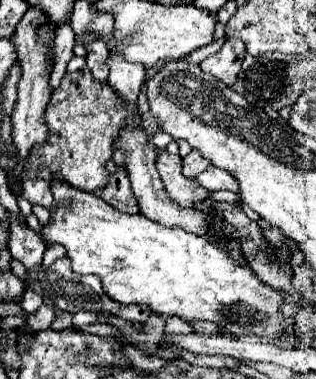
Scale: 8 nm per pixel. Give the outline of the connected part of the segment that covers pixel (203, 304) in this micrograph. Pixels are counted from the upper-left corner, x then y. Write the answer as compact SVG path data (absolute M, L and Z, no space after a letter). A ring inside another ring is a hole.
M57 181L53 185L53 197L57 201L57 207L55 211L51 211L49 225L43 227L45 235L49 237L49 241L65 245L75 273L97 275L111 299L125 305L147 305L153 313L161 313L165 317L175 315L185 323L211 321L219 327L221 333L233 337L243 337L249 333L257 337L279 337L283 335L283 325L287 327L287 333L293 333L293 323L281 315L285 293L263 283L247 261L237 263L225 245L211 241L209 237L187 233L181 227L167 227L163 223L151 221L141 213L123 213L99 195L79 191L67 183Z

